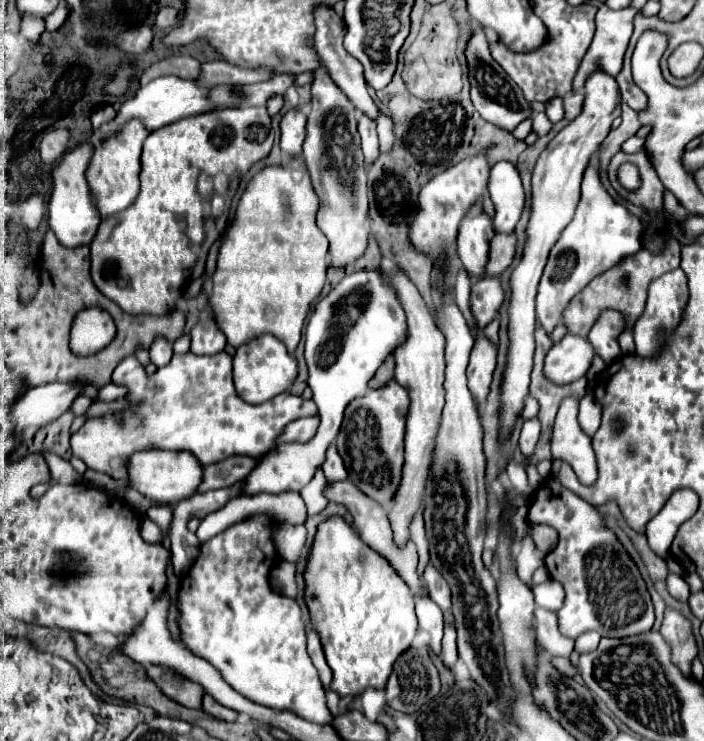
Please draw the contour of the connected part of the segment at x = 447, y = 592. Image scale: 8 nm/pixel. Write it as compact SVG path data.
M428 562L426 570L424 570L424 580L430 592L430 598L442 608L442 610L450 610L452 608L452 590L448 586L448 582L444 580L444 576L440 576L440 570Z

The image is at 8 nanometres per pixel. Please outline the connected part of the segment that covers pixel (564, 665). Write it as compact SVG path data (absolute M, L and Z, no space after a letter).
M552 658L552 666L554 666L560 674L564 674L564 676L574 676L574 674L576 674L576 668L570 664L568 658Z

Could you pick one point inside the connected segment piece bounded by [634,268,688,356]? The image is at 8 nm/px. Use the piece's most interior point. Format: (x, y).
(666, 297)

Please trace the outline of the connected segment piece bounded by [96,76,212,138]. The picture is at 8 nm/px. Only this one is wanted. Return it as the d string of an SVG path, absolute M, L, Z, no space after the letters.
M162 76L162 78L156 78L152 80L150 84L146 86L140 86L138 92L134 94L134 98L128 98L122 108L118 110L116 118L104 126L100 126L100 130L96 132L100 138L104 136L110 136L114 134L122 122L130 120L130 118L140 118L148 128L156 130L160 126L166 126L166 124L172 124L176 120L182 120L184 116L194 116L194 114L202 114L210 108L212 104L208 102L208 88L204 86L196 86L194 80L182 80L182 78L176 78L176 76Z

